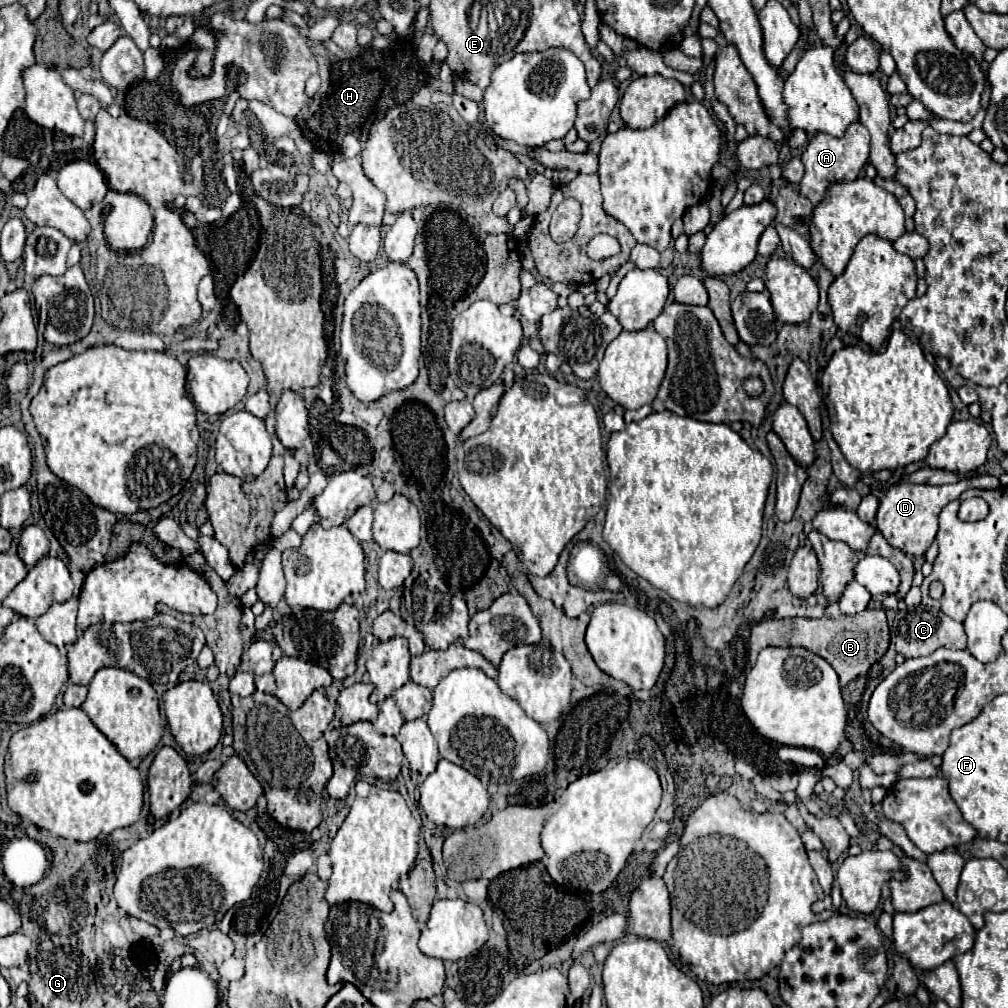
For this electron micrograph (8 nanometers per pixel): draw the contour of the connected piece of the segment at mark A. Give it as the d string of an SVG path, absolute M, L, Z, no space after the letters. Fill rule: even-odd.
M853 122L843 138L833 138L829 134L817 134L809 140L803 156L801 156L803 164L805 164L805 176L801 180L801 194L807 196L811 202L821 202L827 198L827 190L831 184L835 182L851 182L855 180L863 166L869 160L869 132L861 122Z

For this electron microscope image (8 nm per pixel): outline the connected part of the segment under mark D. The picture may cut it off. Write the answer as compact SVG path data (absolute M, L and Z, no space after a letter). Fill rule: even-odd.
M979 474L973 478L963 478L959 482L953 484L943 484L943 486L931 486L931 484L895 484L893 488L889 488L879 504L879 512L877 512L877 530L883 534L883 538L899 548L901 552L905 552L907 556L923 556L925 550L929 548L929 544L933 542L933 538L937 536L937 516L939 512L953 500L959 498L961 492L969 490L969 488L985 488L985 490L993 490L999 488L999 480L991 474Z

